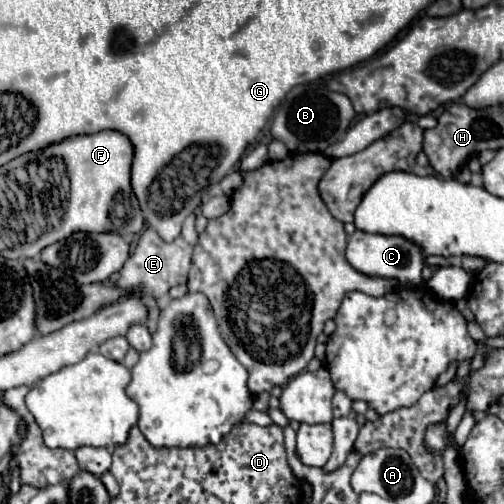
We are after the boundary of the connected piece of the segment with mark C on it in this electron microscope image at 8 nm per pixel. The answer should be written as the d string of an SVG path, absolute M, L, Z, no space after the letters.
M356 230L352 236L348 236L346 258L362 274L394 278L394 280L400 280L408 288L422 284L420 270L424 268L426 258L422 254L422 248L404 236L382 236L382 234L368 234L368 232Z

